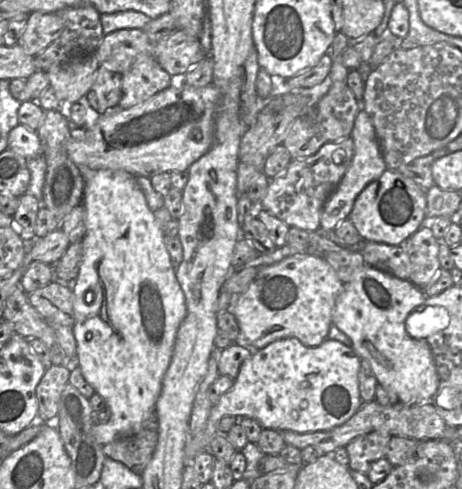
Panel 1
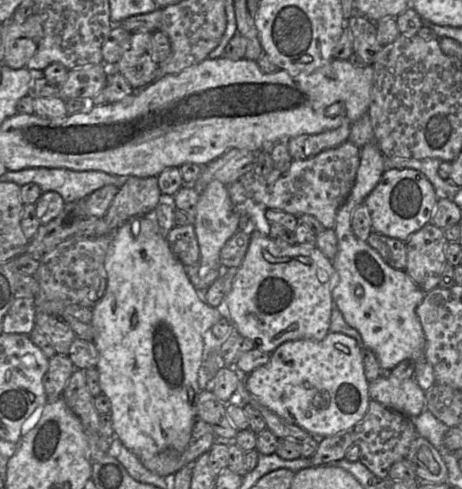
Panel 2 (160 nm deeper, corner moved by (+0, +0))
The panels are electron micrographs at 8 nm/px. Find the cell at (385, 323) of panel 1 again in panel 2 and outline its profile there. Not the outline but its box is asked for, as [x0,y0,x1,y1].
[332,141,435,391]

